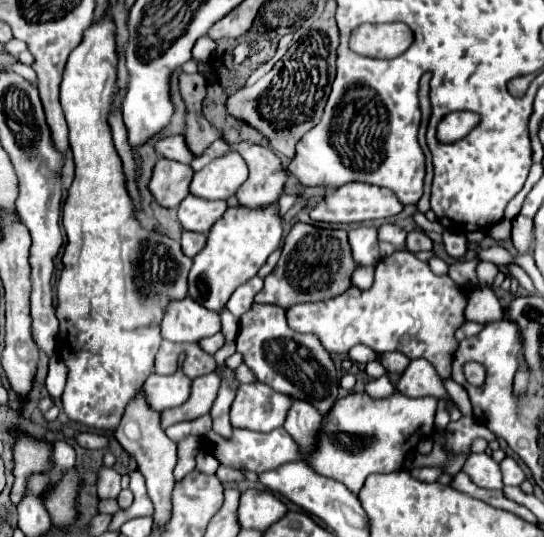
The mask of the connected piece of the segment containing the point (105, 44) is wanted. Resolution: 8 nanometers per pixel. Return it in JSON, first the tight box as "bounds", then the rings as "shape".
{"bounds":[55,18,191,430],"shape":[[[103,18],[85,32],[83,42],[69,54],[61,82],[61,106],[69,126],[69,144],[75,156],[75,180],[63,208],[67,246],[63,254],[63,272],[57,282],[55,306],[59,318],[57,352],[69,368],[67,386],[61,396],[63,410],[71,420],[97,430],[115,430],[127,402],[151,374],[153,360],[161,344],[159,324],[163,308],[169,300],[183,298],[187,294],[187,274],[191,268],[191,258],[181,252],[179,242],[143,228],[135,218],[131,198],[125,190],[121,158],[113,146],[107,124],[109,102],[113,102],[113,94],[117,94],[115,70],[115,24],[111,18]]]}

